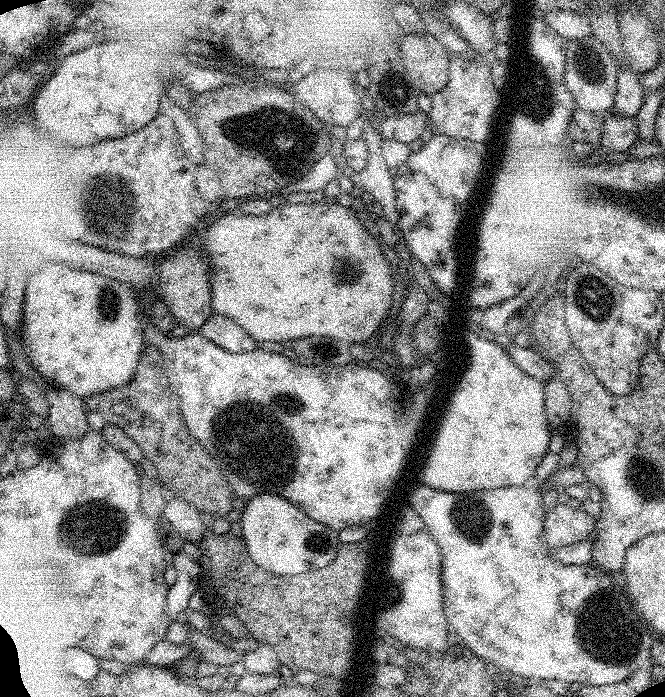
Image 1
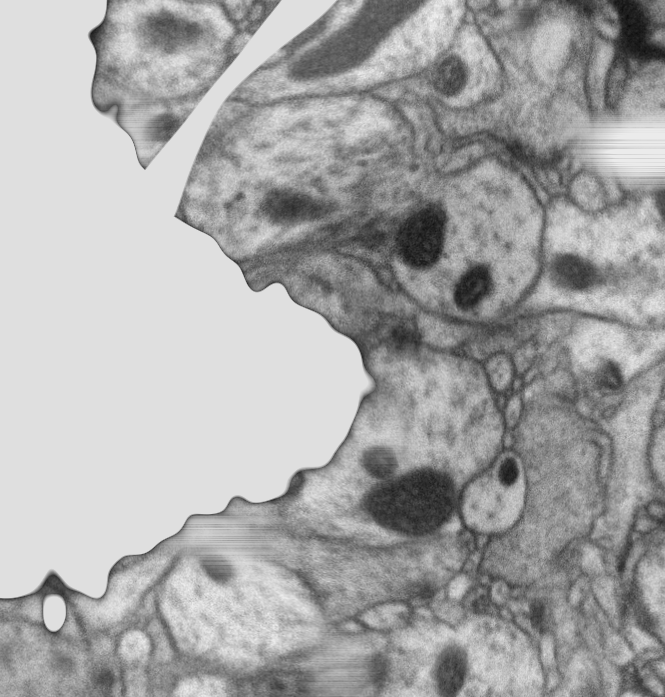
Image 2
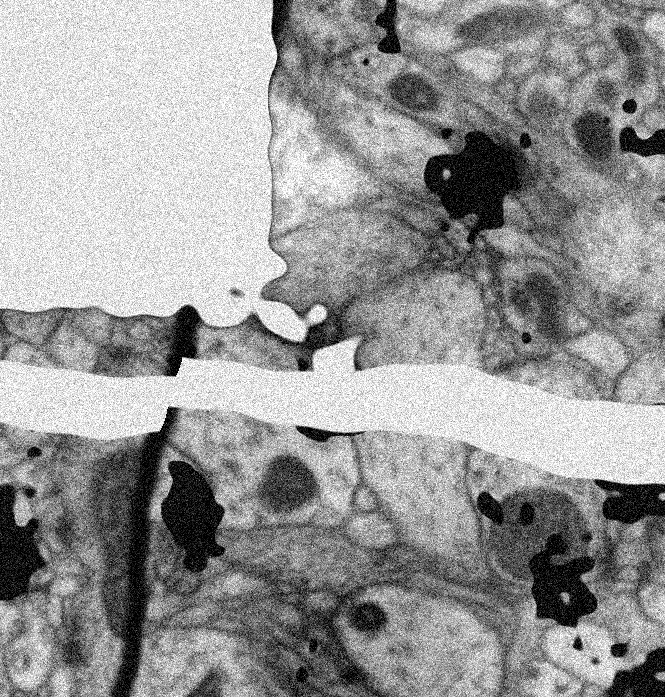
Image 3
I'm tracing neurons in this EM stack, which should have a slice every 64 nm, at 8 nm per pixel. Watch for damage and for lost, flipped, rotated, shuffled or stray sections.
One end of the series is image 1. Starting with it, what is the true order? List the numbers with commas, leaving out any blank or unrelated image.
1, 2, 3

